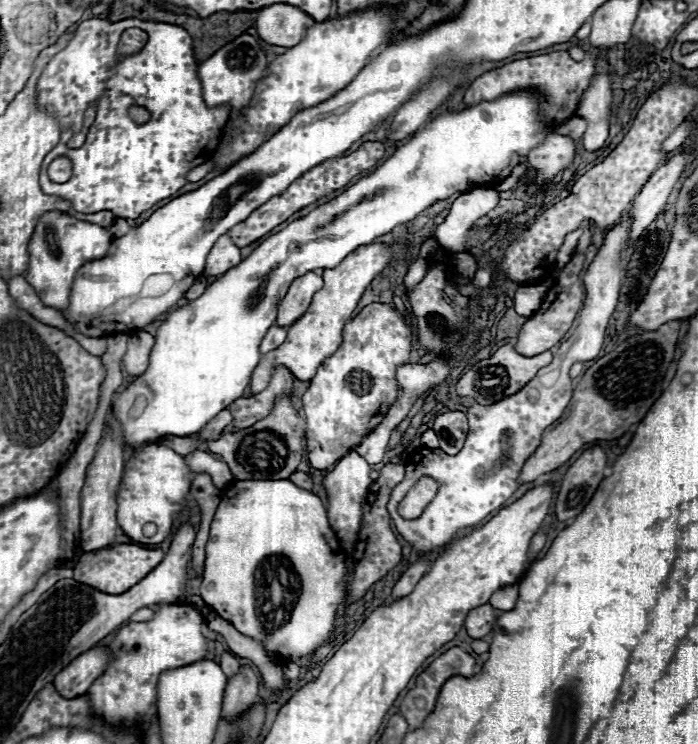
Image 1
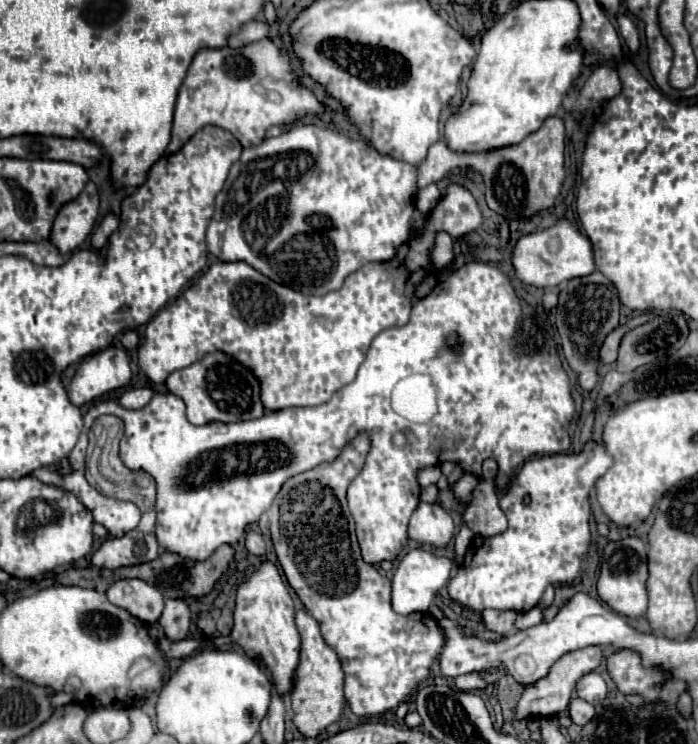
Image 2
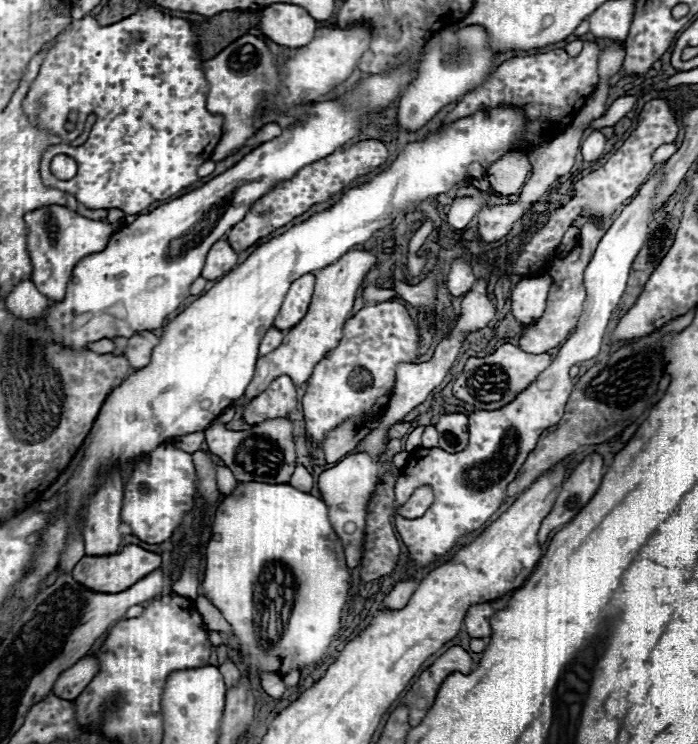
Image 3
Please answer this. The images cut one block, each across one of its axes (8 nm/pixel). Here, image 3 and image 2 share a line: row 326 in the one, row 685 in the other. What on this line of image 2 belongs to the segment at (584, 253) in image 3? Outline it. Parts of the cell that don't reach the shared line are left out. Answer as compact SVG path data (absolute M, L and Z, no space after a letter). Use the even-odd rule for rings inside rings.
M586 646L586 648L580 648L580 650L574 650L574 652L568 652L564 654L560 660L554 662L552 670L540 678L540 682L534 682L532 686L526 686L520 700L518 700L518 706L516 706L516 720L530 720L530 718L548 718L548 716L554 716L554 714L560 714L568 708L568 702L570 702L570 694L576 686L576 682L596 670L596 666L602 662L602 650L600 646Z

